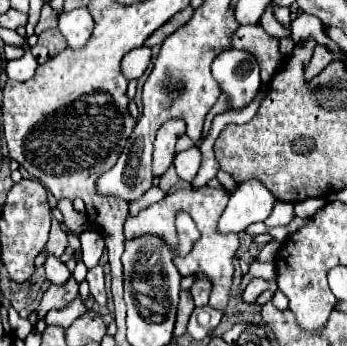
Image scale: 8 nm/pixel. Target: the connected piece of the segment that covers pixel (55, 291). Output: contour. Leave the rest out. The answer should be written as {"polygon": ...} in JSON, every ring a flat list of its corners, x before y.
{"polygon":[[70,279,66,285,58,287,58,285,50,285,50,289,44,293,38,309,36,309,36,315,38,315,38,321,46,317,46,313,50,309,64,309,68,307,78,295,78,283,74,279]]}

